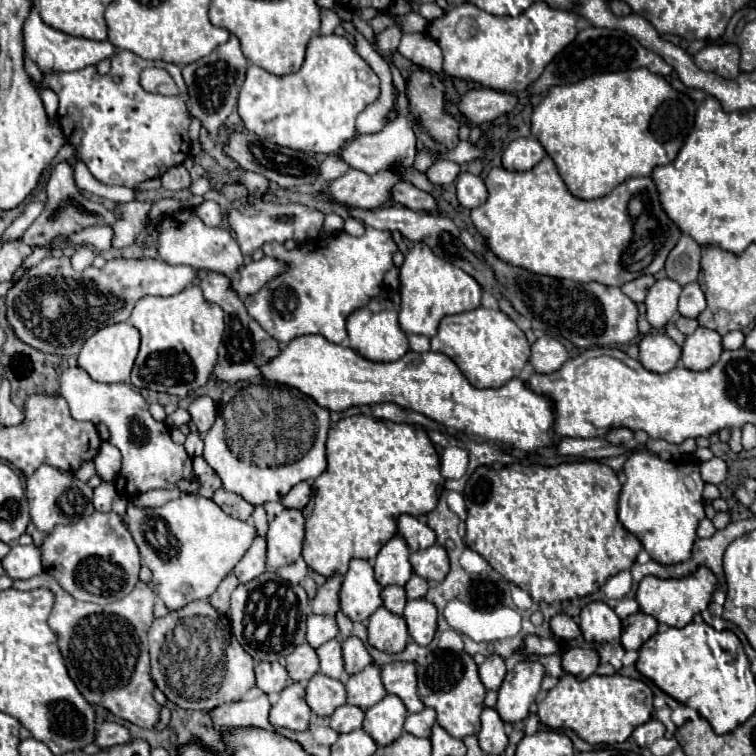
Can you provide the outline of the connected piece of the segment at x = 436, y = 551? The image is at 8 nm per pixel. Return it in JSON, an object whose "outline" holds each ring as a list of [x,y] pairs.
{"outline":[[[440,544],[410,554],[410,564],[414,572],[426,580],[444,580],[450,570],[450,560]]]}

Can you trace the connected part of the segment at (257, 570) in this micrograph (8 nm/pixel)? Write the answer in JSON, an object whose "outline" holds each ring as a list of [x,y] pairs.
{"outline":[[[256,536],[244,558],[236,564],[234,574],[242,584],[254,580],[254,576],[260,576],[266,570],[266,538]]]}

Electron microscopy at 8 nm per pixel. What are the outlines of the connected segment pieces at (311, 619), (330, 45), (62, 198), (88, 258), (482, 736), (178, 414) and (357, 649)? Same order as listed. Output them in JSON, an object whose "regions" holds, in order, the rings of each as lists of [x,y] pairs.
{"regions":[[[[308,616],[308,634],[306,640],[312,648],[320,648],[324,642],[338,636],[338,624],[334,616]]],[[[328,34],[328,36],[312,36],[308,42],[306,50],[306,62],[302,68],[294,74],[286,76],[274,76],[266,72],[260,66],[248,66],[246,80],[240,88],[240,98],[238,98],[238,114],[244,122],[244,126],[254,132],[256,136],[262,136],[266,140],[274,140],[278,146],[288,146],[306,154],[314,152],[340,152],[354,136],[356,136],[356,116],[376,102],[380,96],[380,80],[374,74],[374,70],[364,62],[364,58],[358,56],[354,50],[354,44],[338,34]]],[[[62,160],[50,172],[50,178],[48,178],[48,184],[46,184],[44,210],[32,222],[32,226],[24,232],[22,240],[28,246],[46,246],[56,236],[68,236],[68,234],[80,232],[84,228],[90,228],[90,226],[110,226],[114,222],[116,222],[116,216],[110,210],[106,210],[102,204],[96,204],[96,202],[82,196],[80,188],[76,186],[76,180],[74,180],[72,164],[68,160]]],[[[78,246],[72,256],[72,268],[82,272],[84,268],[88,268],[92,264],[92,260],[94,260],[94,252],[88,246]]],[[[494,708],[482,710],[482,730],[478,732],[480,748],[486,754],[504,754],[508,746],[508,736],[504,732],[504,722]]],[[[180,408],[166,418],[168,428],[180,428],[180,426],[186,426],[188,422],[190,422],[190,414],[186,410],[180,410]]],[[[350,636],[342,642],[342,656],[344,656],[344,668],[348,674],[360,672],[366,664],[372,662],[372,656],[368,654],[364,642],[358,636]]]]}

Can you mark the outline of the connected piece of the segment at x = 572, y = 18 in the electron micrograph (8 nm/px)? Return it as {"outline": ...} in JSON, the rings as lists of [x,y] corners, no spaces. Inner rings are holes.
{"outline":[[[464,2],[430,22],[426,34],[444,54],[442,68],[446,76],[500,92],[522,92],[544,72],[550,60],[574,40],[578,34],[576,24],[576,12],[550,8],[546,2],[532,4],[518,18],[492,16]]]}

